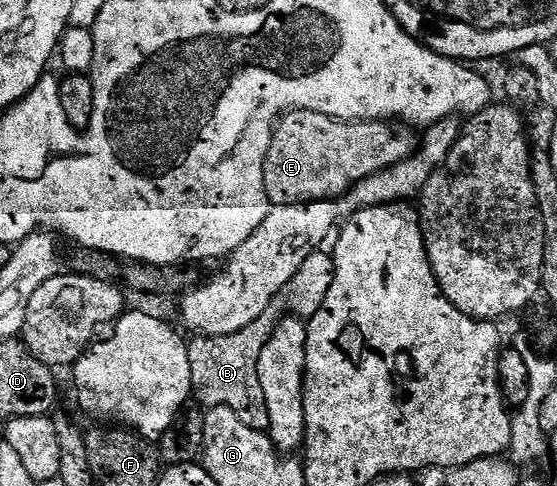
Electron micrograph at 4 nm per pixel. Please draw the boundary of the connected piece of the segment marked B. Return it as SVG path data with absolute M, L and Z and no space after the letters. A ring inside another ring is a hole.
M322 249L311 253L303 265L299 265L299 273L283 285L283 289L271 301L271 305L251 325L239 329L239 333L197 337L188 344L191 361L191 381L193 382L192 398L202 408L226 407L243 421L243 425L251 425L251 429L268 432L267 401L263 401L263 389L259 385L259 353L263 353L263 345L271 337L277 322L285 316L293 316L310 320L313 314L323 305L327 297L327 289L331 289L331 281L335 277L333 256Z

